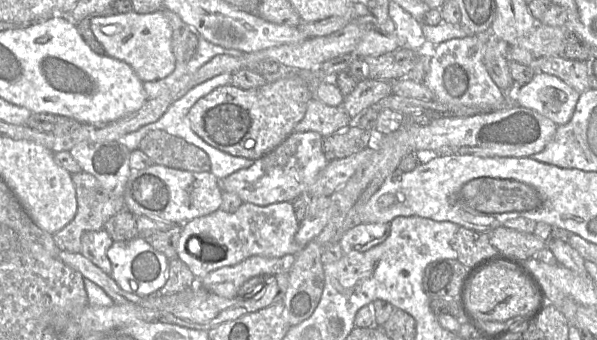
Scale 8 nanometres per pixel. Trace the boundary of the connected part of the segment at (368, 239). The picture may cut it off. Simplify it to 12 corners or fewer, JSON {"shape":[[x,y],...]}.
{"shape":[[364,223],[339,240],[344,255],[365,252],[390,234],[390,223]]}

